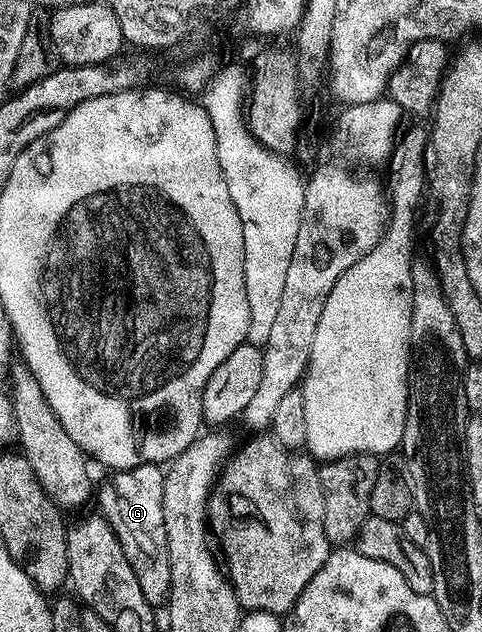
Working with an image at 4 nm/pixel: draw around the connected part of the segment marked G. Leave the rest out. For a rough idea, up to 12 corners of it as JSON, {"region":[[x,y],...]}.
{"region":[[163,467],[119,470],[96,490],[152,607],[170,601]]}

